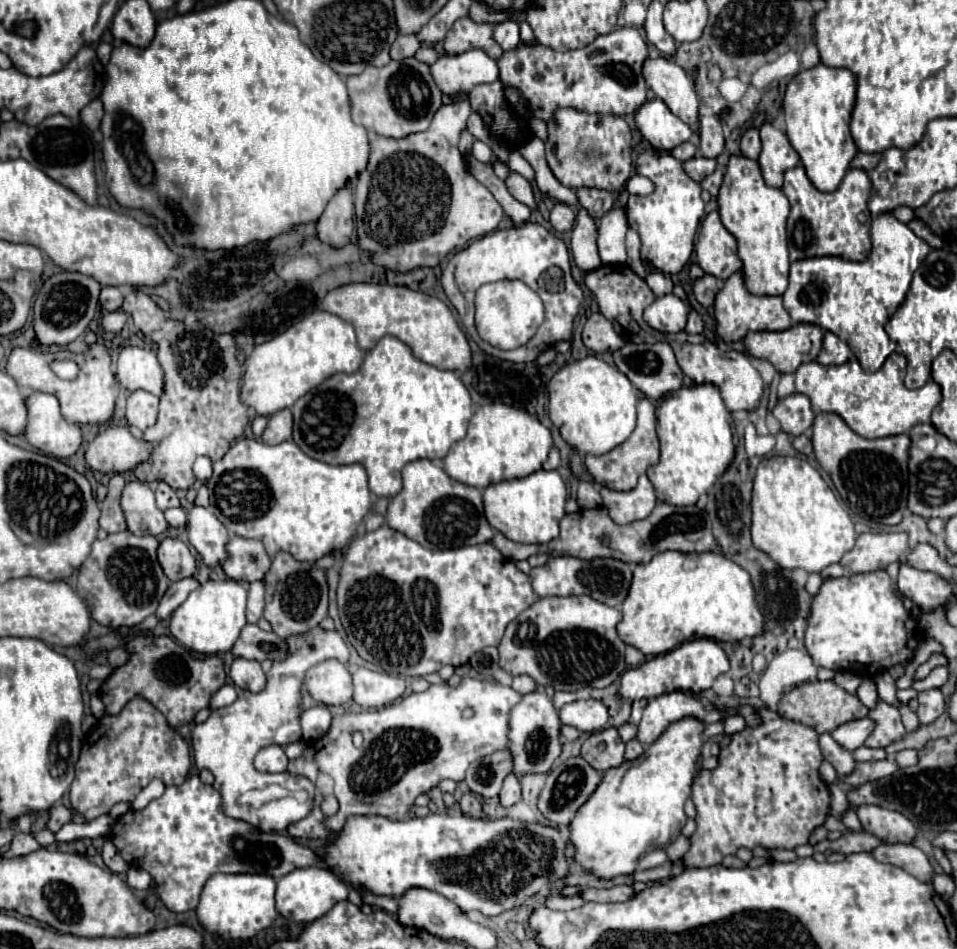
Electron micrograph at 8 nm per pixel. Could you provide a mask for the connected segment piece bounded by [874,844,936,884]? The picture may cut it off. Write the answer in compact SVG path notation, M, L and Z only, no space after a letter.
M880 844L874 850L874 858L910 872L914 878L918 878L926 884L930 884L936 876L926 854L912 844Z

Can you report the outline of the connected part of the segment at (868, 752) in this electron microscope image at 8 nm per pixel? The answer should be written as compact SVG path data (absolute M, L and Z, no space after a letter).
M858 748L854 750L854 758L858 762L866 762L866 760L884 760L886 758L886 752L884 750L874 750L874 748Z

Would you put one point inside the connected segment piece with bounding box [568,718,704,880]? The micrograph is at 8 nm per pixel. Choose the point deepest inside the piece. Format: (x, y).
(634, 807)

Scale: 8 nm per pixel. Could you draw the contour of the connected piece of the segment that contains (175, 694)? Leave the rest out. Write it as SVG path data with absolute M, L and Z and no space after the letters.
M136 636L126 644L126 648L130 650L130 660L124 666L116 668L100 688L100 698L106 706L106 714L118 714L132 696L142 696L166 716L172 728L176 728L194 722L196 712L208 708L216 690L226 684L226 674L218 656L198 658L168 636Z

